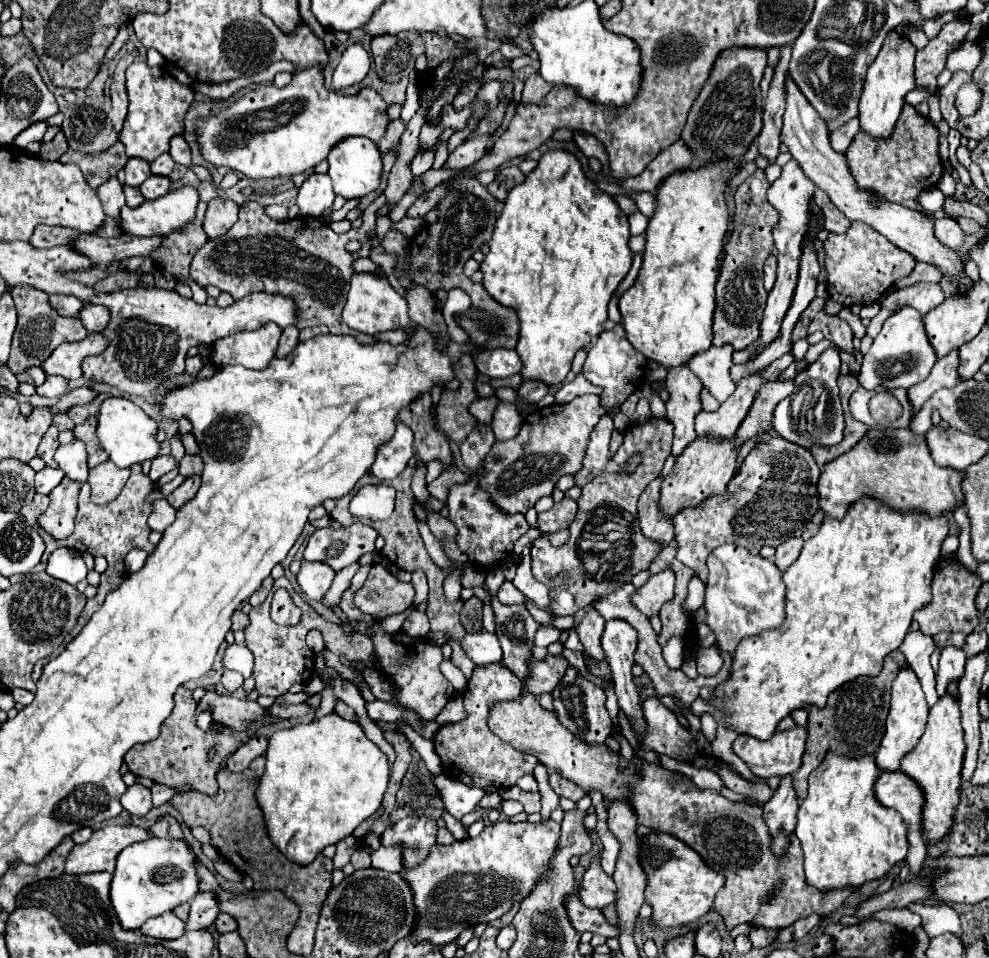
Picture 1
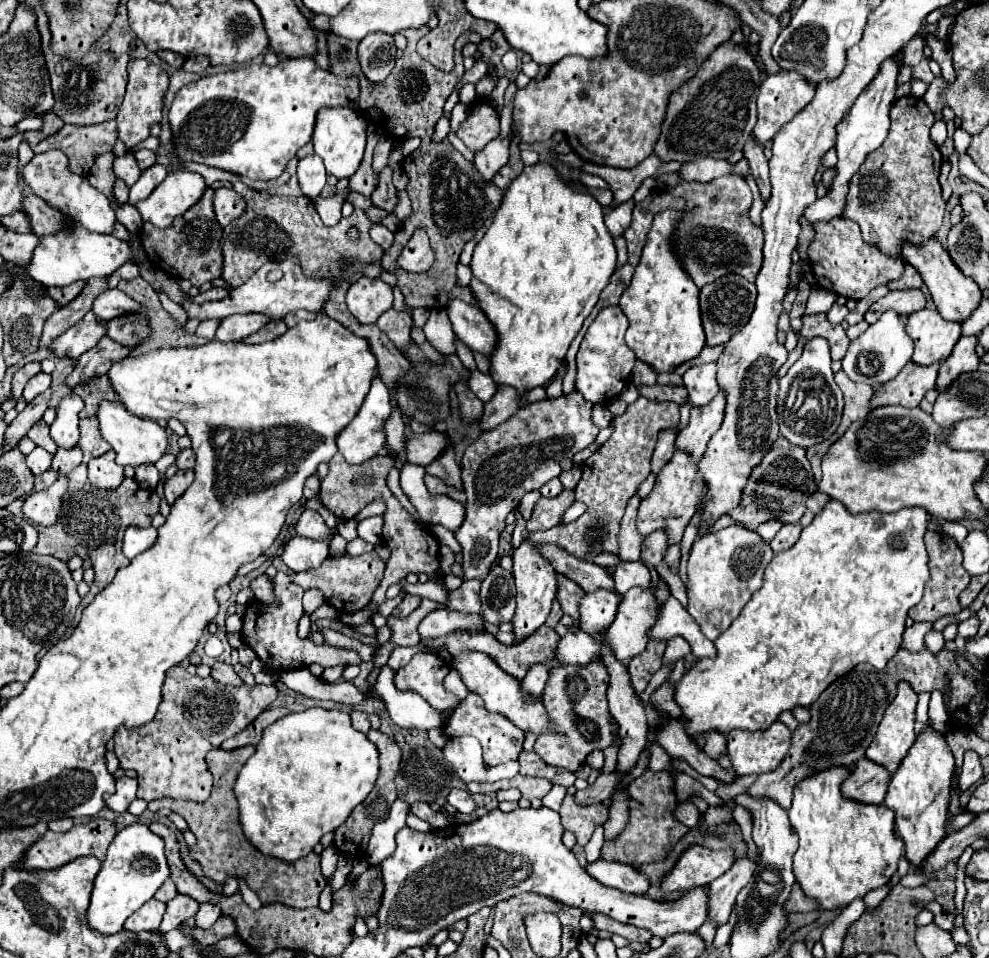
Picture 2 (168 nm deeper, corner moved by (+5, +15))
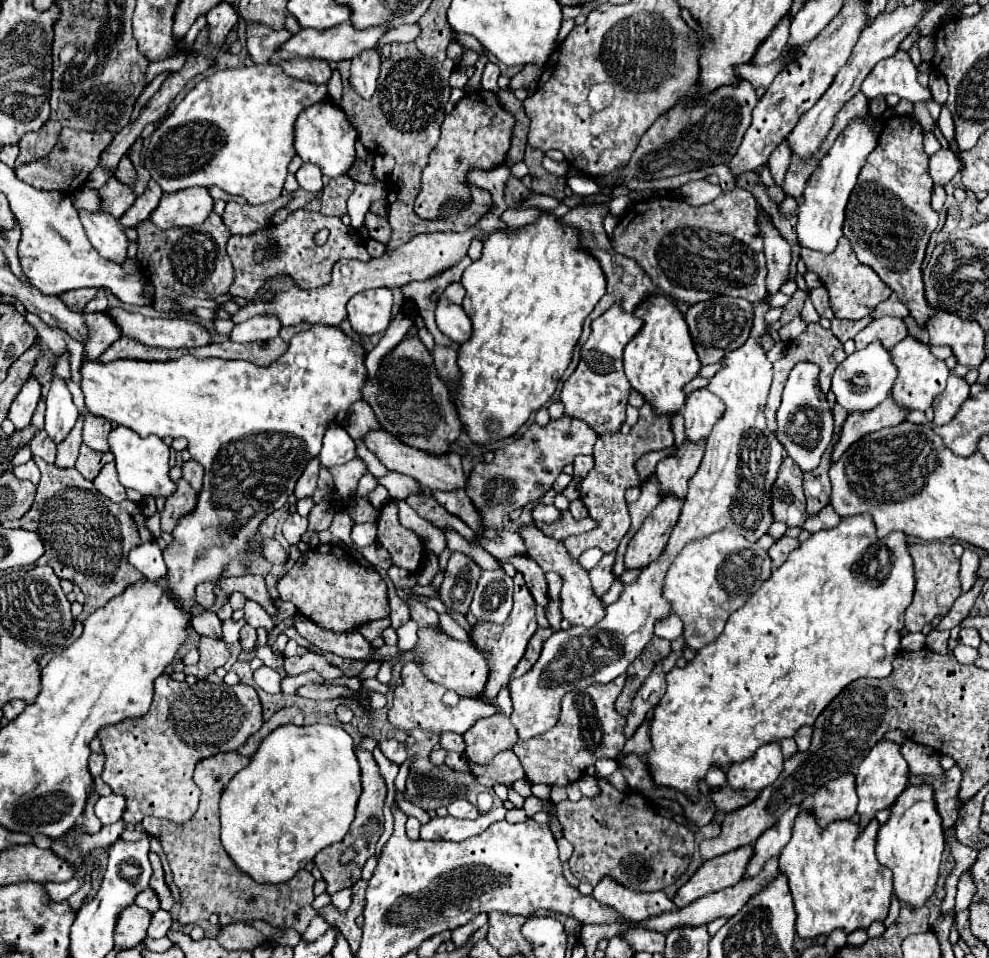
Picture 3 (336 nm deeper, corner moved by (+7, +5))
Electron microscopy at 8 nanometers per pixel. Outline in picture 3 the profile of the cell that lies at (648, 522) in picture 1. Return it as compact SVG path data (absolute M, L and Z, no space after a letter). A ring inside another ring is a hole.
M615 551L613 553L605 553L603 559L597 563L595 569L591 569L589 577L591 577L591 585L595 589L595 593L601 597L609 591L609 587L613 585L615 577L613 577L613 563L615 563Z

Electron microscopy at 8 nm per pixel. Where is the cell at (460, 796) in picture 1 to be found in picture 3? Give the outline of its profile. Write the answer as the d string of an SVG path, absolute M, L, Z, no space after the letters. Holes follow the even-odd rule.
M457 799L447 807L449 815L457 817L457 819L477 819L479 817L479 809L475 805L471 805L465 799Z

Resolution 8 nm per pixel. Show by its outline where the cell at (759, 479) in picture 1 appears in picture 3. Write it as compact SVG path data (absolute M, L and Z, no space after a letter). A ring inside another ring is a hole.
M789 457L783 459L779 475L771 491L773 519L787 527L803 527L807 519L805 495L803 495L803 471Z

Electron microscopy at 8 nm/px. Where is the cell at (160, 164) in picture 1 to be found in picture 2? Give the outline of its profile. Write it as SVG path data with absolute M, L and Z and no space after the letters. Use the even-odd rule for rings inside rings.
M141 149L141 151L135 153L135 159L139 163L139 169L143 171L143 169L147 169L147 167L151 167L155 163L155 153L147 151L147 149Z

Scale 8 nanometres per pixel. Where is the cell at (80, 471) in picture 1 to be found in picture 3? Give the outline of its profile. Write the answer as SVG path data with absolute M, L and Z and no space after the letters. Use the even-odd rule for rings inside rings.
M63 355L55 365L53 365L53 381L51 389L45 397L47 401L47 413L45 413L45 431L53 439L53 443L61 443L65 435L75 427L79 419L79 411L71 399L71 393L67 385L63 383L69 379L69 359Z

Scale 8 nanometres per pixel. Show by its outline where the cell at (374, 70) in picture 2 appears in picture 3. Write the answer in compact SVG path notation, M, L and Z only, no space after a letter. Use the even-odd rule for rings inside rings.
M369 49L351 61L351 85L361 97L369 99L377 89L377 75L381 71L379 51Z

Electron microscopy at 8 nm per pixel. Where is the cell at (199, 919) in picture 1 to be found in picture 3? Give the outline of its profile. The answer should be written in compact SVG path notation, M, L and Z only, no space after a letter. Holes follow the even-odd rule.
M155 911L153 913L153 919L151 919L151 925L149 925L149 931L147 931L147 937L149 939L159 939L159 937L165 937L167 931L171 929L173 925L173 915L169 911Z

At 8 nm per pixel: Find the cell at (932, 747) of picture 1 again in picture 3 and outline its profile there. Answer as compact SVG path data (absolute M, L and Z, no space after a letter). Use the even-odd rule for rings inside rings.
M907 785L907 789L891 805L887 823L881 825L877 835L877 859L893 871L895 895L901 903L923 907L935 891L937 873L945 849L943 823L935 803L935 789L931 785Z

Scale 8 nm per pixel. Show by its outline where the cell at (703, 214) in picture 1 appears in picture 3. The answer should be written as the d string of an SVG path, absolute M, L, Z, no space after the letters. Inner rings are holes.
M653 295L633 311L643 319L641 331L625 345L623 365L625 375L633 389L637 389L657 413L673 415L685 405L683 385L697 377L701 369L701 361L693 351L693 341L689 335L689 327L685 323L685 315L673 307L673 301L665 295Z

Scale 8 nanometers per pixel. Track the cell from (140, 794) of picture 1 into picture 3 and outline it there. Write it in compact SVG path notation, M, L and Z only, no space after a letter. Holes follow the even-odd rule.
M111 793L109 797L99 797L99 801L95 803L95 815L103 825L111 825L119 821L123 811L125 811L125 797L115 793Z

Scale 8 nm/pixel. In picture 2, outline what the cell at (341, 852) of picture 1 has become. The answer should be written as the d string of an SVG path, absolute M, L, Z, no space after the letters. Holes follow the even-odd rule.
M331 845L331 847L327 847L323 853L321 853L321 873L323 873L323 877L331 877L333 875L333 871L335 871L335 867L337 867L337 859L339 859L339 853L335 851L335 847Z

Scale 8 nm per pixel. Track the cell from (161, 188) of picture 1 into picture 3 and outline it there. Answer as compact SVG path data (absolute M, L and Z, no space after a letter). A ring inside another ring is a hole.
M153 179L147 183L147 189L143 195L139 195L135 199L135 203L129 207L129 211L119 219L119 223L123 227L137 227L141 221L145 221L151 211L157 207L159 199L161 199L161 187L157 187L157 183L153 183Z

